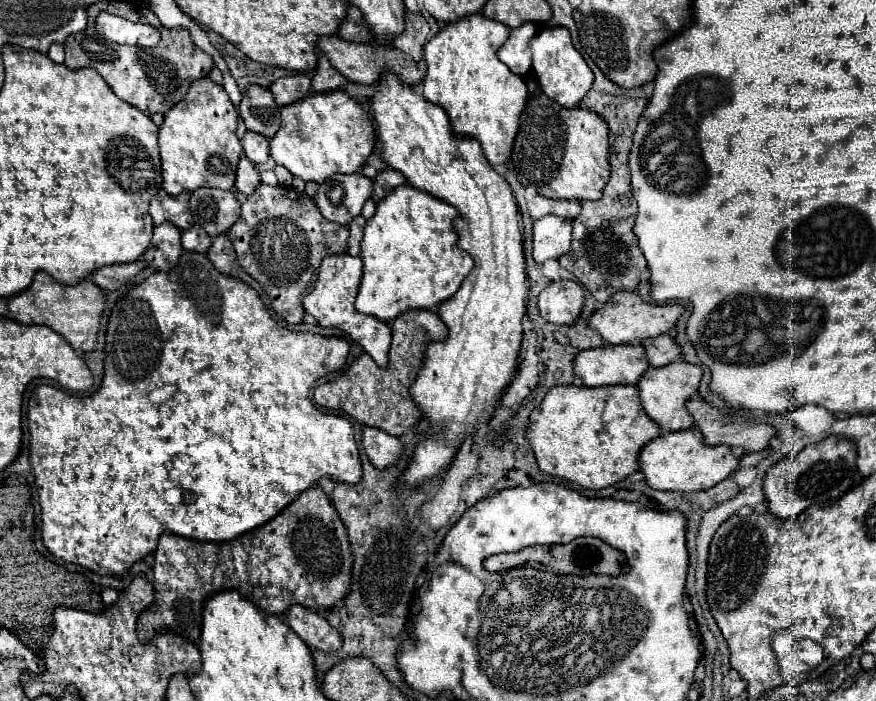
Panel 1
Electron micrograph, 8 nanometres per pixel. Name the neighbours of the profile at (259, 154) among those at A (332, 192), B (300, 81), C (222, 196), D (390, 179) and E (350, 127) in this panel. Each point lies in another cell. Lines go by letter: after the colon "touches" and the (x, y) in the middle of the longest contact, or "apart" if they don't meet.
A: apart
B: apart
C: apart
D: apart
E: touches (268, 147)

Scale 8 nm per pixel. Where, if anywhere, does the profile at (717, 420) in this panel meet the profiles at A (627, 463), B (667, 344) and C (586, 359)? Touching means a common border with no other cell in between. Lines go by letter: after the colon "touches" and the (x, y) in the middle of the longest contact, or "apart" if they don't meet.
A: apart
B: apart
C: apart

